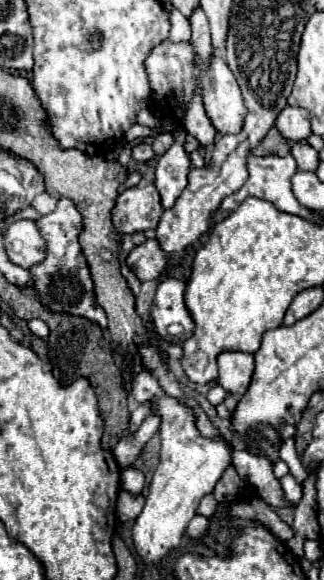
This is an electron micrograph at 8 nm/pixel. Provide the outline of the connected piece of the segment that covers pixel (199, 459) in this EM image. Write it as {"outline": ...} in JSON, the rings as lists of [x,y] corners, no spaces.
{"outline":[[[134,364],[134,368],[138,370],[138,374],[129,385],[128,410],[131,414],[139,405],[146,402],[152,406],[152,414],[160,416],[162,450],[160,450],[160,464],[154,472],[150,492],[146,496],[146,506],[142,514],[136,518],[132,538],[144,562],[156,564],[172,548],[180,544],[186,524],[196,514],[198,502],[206,494],[212,494],[214,486],[218,484],[226,468],[232,466],[232,444],[224,436],[206,438],[198,434],[198,426],[194,422],[196,418],[194,410],[190,410],[190,406],[182,406],[178,398],[170,398],[162,390],[162,386],[158,386],[158,380],[148,370],[144,370],[138,364]]]}

